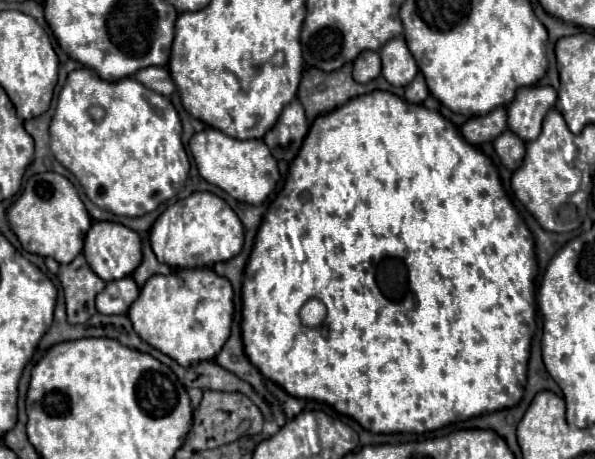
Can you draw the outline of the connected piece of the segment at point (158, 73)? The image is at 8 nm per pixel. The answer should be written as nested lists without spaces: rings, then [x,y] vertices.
[[[166,67],[142,69],[134,75],[134,79],[138,79],[144,87],[150,87],[152,91],[158,91],[160,95],[166,95],[166,97],[170,97],[176,91],[176,85],[170,79],[170,73]]]

